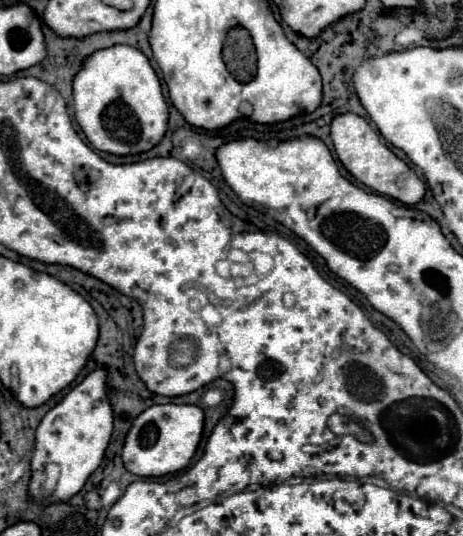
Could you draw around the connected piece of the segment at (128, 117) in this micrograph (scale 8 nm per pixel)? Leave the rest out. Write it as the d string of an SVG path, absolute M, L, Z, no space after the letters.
M116 44L92 52L82 62L82 68L78 70L78 76L74 76L72 86L74 86L74 118L94 148L116 156L126 156L146 152L162 140L168 124L168 104L162 96L162 86L150 60L138 48Z

